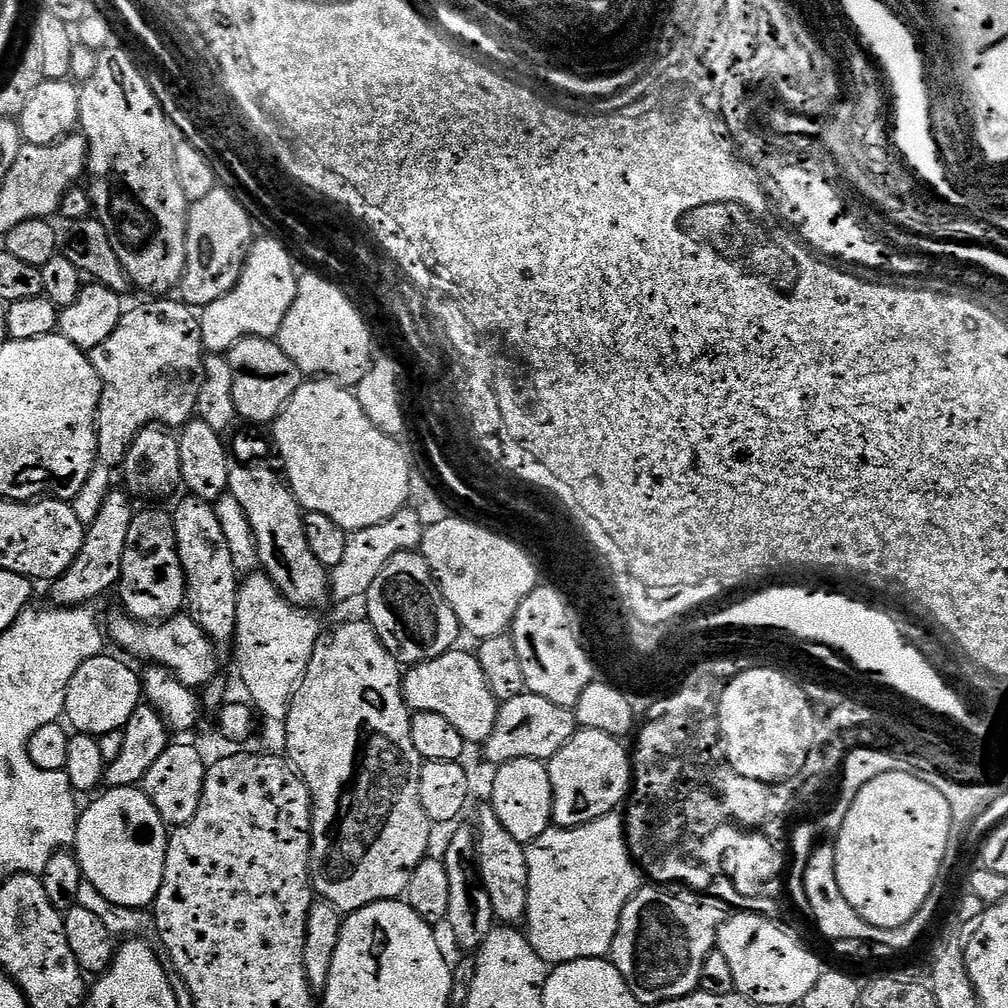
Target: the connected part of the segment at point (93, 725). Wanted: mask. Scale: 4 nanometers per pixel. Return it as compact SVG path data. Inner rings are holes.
M101 654L90 658L90 662L82 662L82 666L78 666L78 674L70 678L70 686L66 690L64 716L73 729L76 727L77 733L99 738L111 732L119 732L127 726L130 714L134 714L134 710L142 703L142 680L138 672L130 665L108 655Z

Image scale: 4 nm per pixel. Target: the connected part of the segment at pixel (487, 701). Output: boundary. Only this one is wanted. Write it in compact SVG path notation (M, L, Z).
M453 650L430 662L411 665L402 676L404 700L412 712L442 714L442 718L447 718L454 730L462 734L464 741L480 746L490 738L490 730L494 730L494 722L498 722L501 701L497 700L494 690L490 690L478 658L471 651L460 651Z

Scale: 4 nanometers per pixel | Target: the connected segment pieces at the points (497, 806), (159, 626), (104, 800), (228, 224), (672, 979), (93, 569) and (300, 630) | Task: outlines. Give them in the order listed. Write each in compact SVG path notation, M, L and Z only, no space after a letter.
M518 758L514 762L506 762L495 769L496 777L492 780L492 800L490 806L494 814L506 830L519 844L525 846L532 843L538 834L553 827L552 822L552 787L548 765L543 760Z
M117 610L106 620L106 636L124 652L144 660L148 664L159 664L167 668L172 675L178 678L186 687L193 690L203 690L217 679L220 660L216 657L217 645L212 643L210 637L194 622L194 618L187 614L172 617L171 620L159 622L145 622L136 620L123 610Z
M120 787L103 792L77 819L74 855L85 881L107 901L145 909L155 903L165 877L168 825L143 789Z
M223 186L210 190L206 198L191 201L188 209L188 229L186 230L186 270L178 285L179 299L194 309L210 306L210 302L218 302L222 294L230 294L246 266L246 260L254 243L252 236L254 221L251 214L242 206L235 191Z
M652 886L656 888L641 887L640 891L626 906L626 910L622 910L622 918L618 922L618 934L612 943L610 959L616 968L622 974L622 978L626 978L626 982L630 986L630 990L634 994L634 998L641 1006L659 1006L662 1002L673 1000L674 998L682 998L689 996L690 993L697 991L700 986L700 975L702 974L702 962L706 962L706 958L716 948L716 930L718 927L718 919L716 920L716 912L708 904L691 904L688 900L683 900L680 896L675 896L672 890L665 890L660 886Z
M113 490L108 493L102 504L102 510L98 512L98 518L94 518L87 525L78 558L74 558L72 565L58 579L51 581L53 605L62 608L84 606L92 602L88 600L96 600L119 585L122 553L126 550L126 537L134 515L132 503L134 503L133 497L127 491Z
M256 570L253 576L243 577L240 586L240 601L238 602L238 618L236 619L236 635L234 637L234 644L236 648L236 664L240 667L240 680L244 683L244 688L248 691L247 699L250 701L251 707L255 709L257 713L260 712L268 720L273 720L276 726L283 725L284 721L288 719L288 711L292 705L292 695L296 692L296 687L304 681L304 675L306 670L310 666L310 658L314 654L316 649L316 643L320 641L322 635L322 627L320 628L320 620L315 611L309 610L307 608L298 608L296 605L291 604L289 600L285 598L279 590L276 589L276 583L270 579L270 577L263 571Z

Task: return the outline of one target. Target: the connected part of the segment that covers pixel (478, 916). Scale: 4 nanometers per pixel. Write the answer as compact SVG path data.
M471 827L458 829L449 838L442 859L446 866L446 875L450 877L450 910L447 920L454 929L454 938L461 953L475 954L479 952L482 942L486 942L486 934L490 934L490 930L497 923L494 910L490 906L490 894L486 894L486 886L478 870L475 831Z

